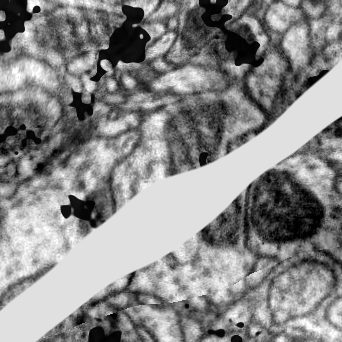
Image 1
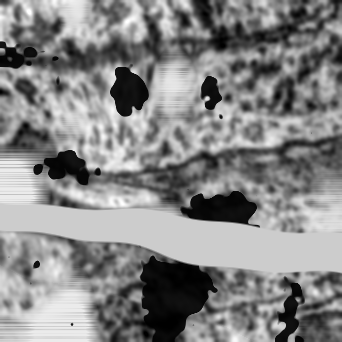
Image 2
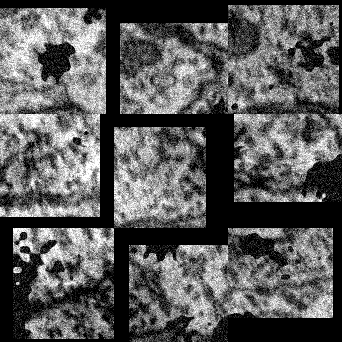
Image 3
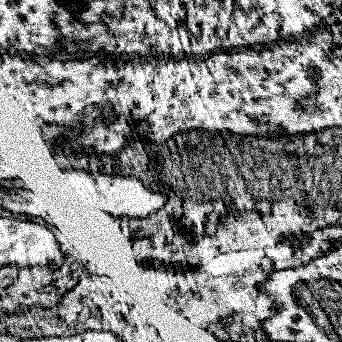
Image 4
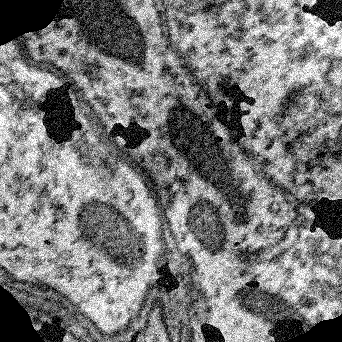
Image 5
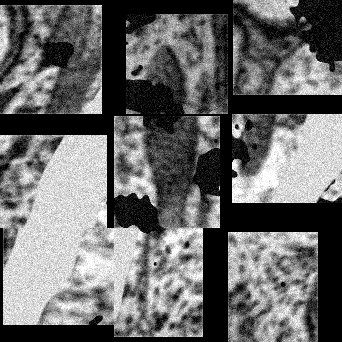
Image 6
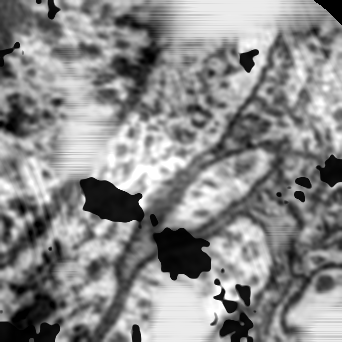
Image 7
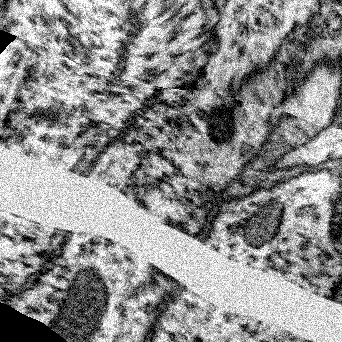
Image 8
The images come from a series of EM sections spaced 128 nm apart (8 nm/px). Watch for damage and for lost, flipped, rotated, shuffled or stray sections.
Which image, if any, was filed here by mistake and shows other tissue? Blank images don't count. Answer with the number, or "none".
1

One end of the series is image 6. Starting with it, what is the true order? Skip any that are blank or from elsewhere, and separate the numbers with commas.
6, 5, 8, 3, 7, 2, 4

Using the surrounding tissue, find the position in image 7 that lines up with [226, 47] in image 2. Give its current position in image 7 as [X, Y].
[143, 60]

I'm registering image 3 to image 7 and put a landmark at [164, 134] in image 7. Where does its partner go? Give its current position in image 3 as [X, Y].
[155, 163]

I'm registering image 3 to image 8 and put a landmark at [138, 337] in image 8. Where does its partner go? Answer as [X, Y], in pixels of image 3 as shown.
[242, 106]

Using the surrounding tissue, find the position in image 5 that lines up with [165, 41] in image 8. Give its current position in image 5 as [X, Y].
[267, 215]

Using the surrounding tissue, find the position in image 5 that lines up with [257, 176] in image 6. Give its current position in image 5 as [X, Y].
[255, 302]

